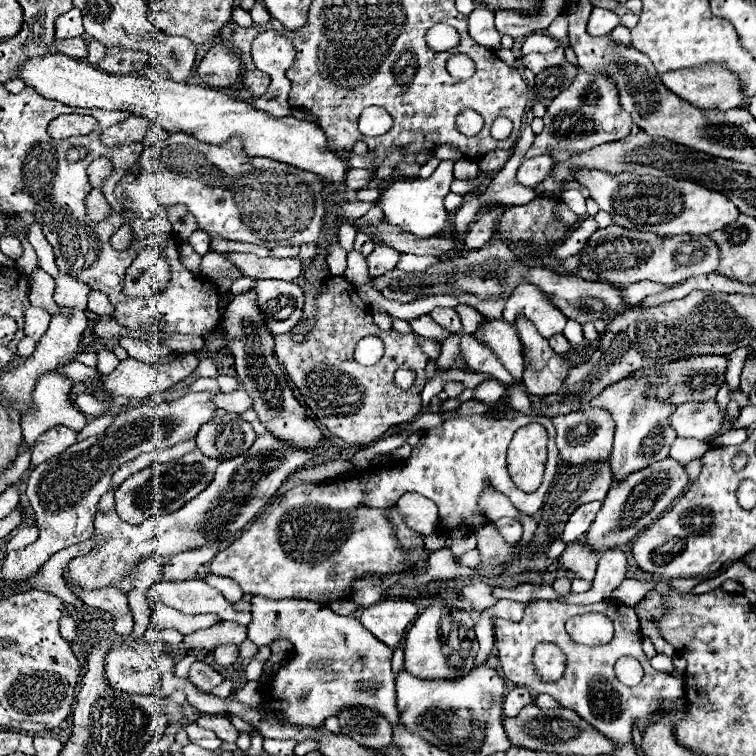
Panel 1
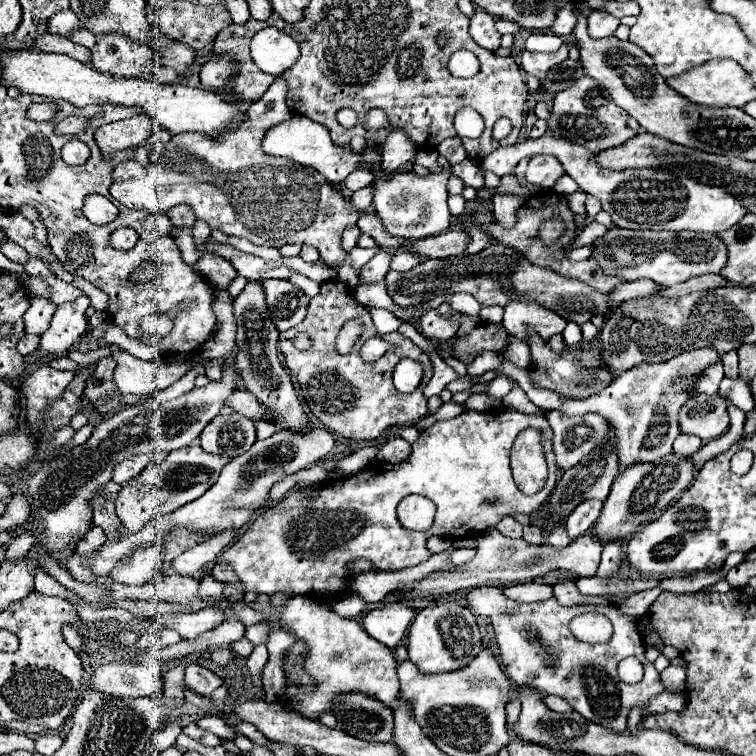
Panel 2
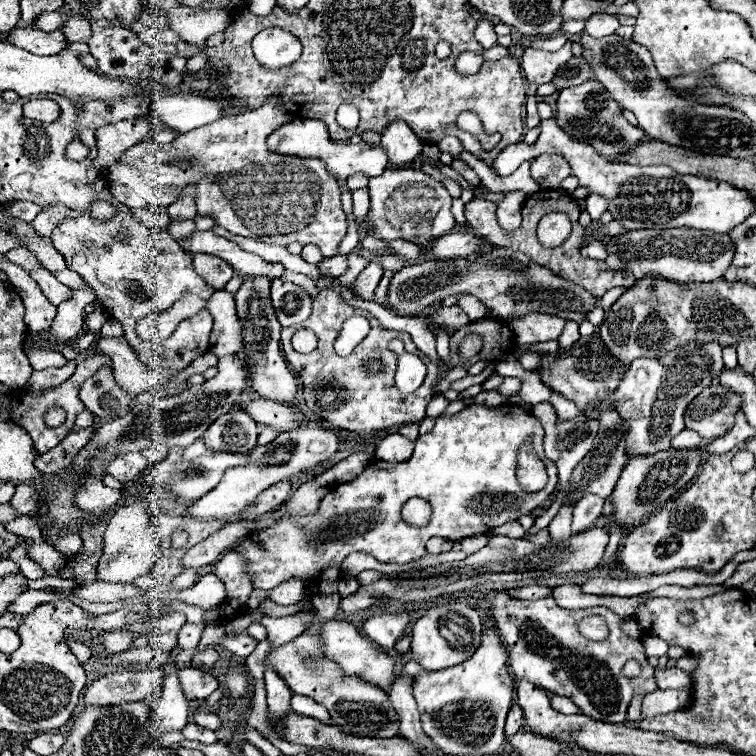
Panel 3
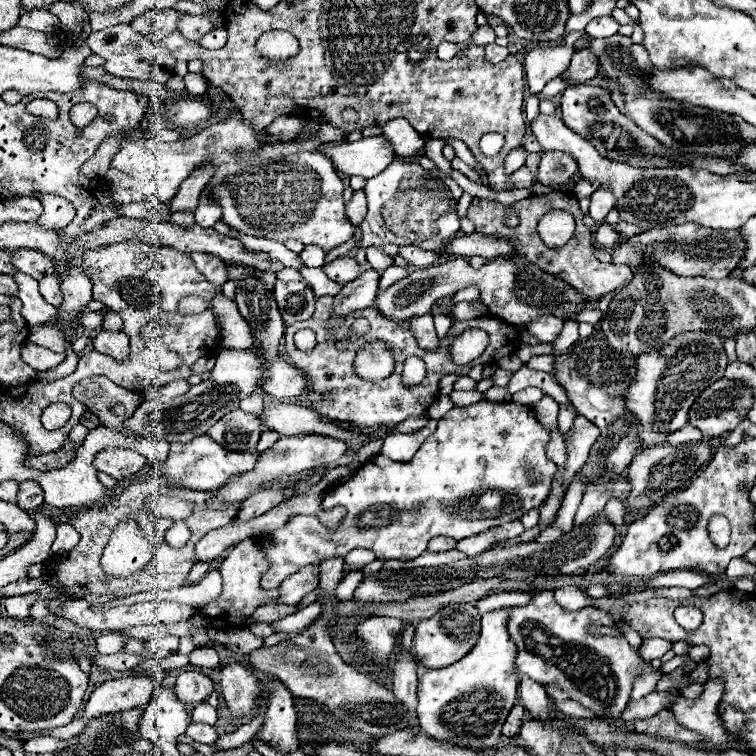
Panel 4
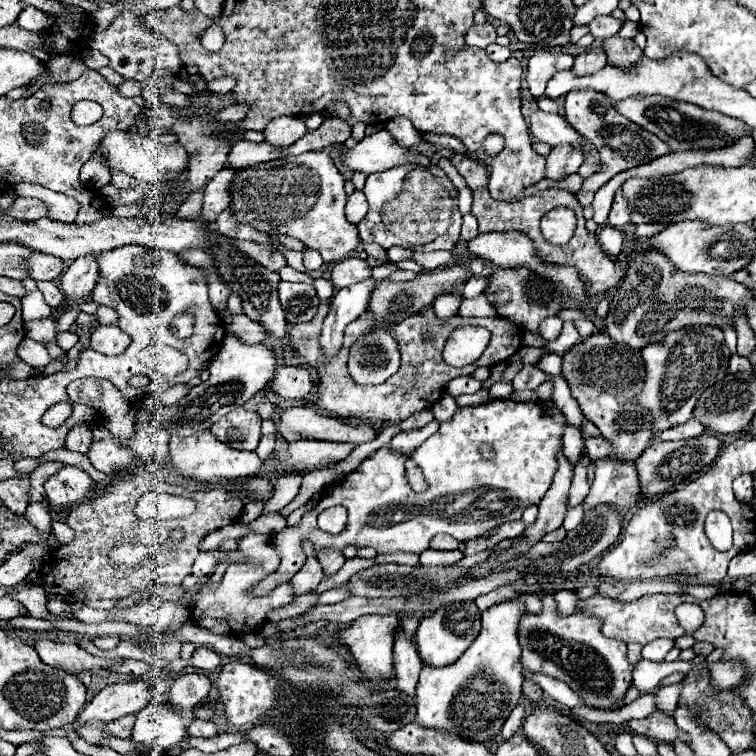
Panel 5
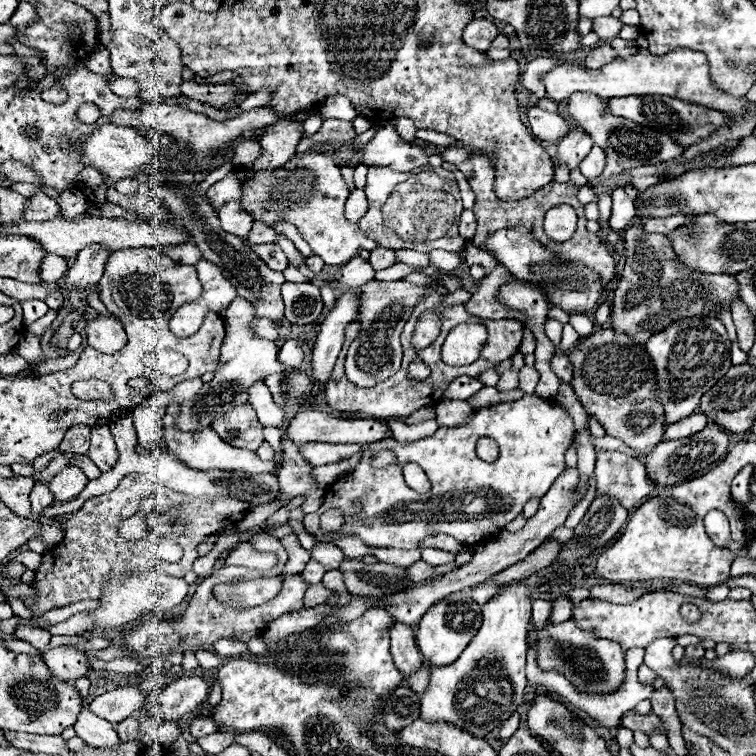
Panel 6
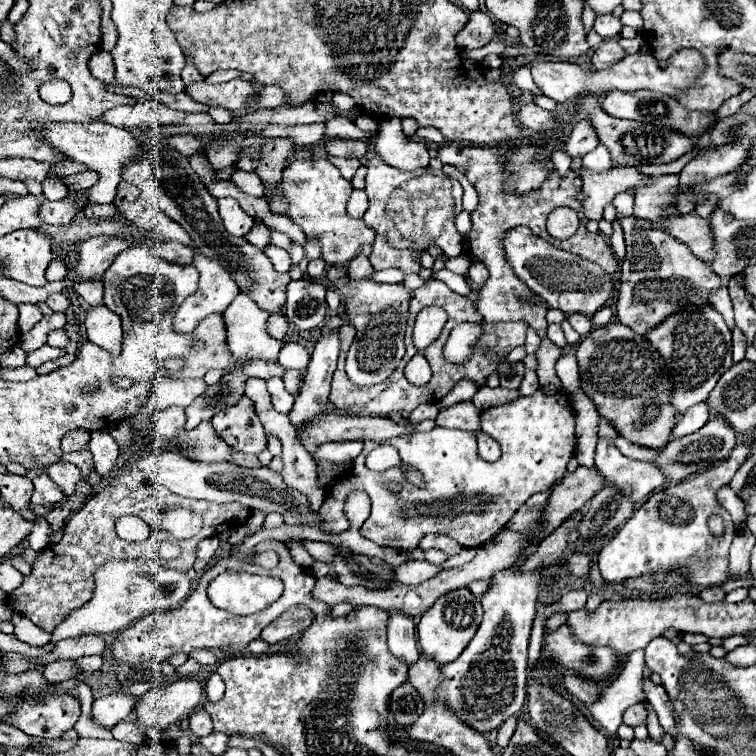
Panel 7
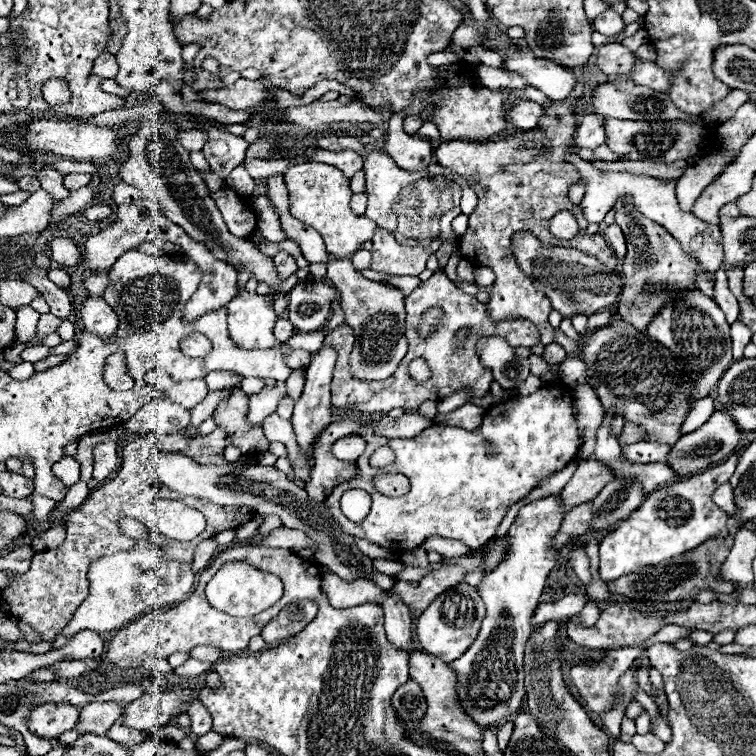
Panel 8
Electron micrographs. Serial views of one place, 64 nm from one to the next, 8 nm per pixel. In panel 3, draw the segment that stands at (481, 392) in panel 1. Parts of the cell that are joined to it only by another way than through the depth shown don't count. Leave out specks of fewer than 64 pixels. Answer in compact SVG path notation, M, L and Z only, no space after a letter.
M504 378L502 386L500 386L498 390L500 390L500 394L512 396L512 394L516 394L520 388L522 388L522 384L520 384L520 378Z

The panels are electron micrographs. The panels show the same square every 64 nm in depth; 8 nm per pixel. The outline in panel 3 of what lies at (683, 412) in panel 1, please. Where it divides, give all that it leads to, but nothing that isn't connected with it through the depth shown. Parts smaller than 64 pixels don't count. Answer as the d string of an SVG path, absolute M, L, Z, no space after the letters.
M724 386L704 388L696 400L686 408L686 428L696 430L702 438L712 440L724 436L736 420L736 412L742 410L742 398L734 390Z

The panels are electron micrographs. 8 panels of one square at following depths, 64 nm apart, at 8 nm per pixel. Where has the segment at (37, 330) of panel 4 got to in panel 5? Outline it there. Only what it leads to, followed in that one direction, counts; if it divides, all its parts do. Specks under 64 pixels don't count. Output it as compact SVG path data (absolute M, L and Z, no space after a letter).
M42 318L42 320L32 320L32 322L26 322L26 328L28 328L28 334L32 340L40 342L40 344L48 344L50 340L56 340L56 324L50 318Z

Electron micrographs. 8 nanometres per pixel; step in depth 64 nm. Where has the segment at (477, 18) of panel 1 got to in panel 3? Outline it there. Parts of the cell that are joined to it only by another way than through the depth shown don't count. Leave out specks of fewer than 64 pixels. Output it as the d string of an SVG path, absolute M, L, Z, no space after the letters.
M480 20L476 30L474 30L474 38L478 44L482 44L484 48L490 48L496 44L496 32L494 32L494 24L490 20Z

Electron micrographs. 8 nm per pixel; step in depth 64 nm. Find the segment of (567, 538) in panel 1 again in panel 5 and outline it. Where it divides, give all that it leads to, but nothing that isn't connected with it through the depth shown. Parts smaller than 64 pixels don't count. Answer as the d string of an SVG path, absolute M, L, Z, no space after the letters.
M600 458L594 462L594 468L596 478L586 498L586 510L592 510L600 504L630 508L640 500L640 480L634 462Z

